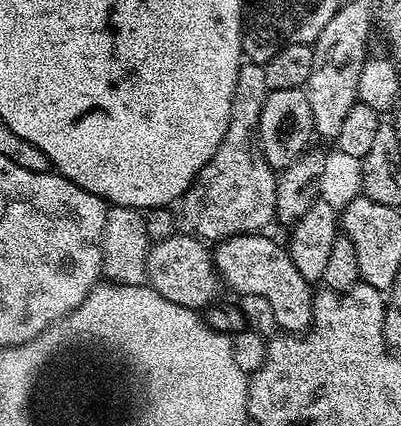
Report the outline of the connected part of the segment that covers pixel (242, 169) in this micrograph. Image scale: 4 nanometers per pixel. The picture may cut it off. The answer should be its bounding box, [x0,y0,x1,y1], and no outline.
[182,63,277,243]

